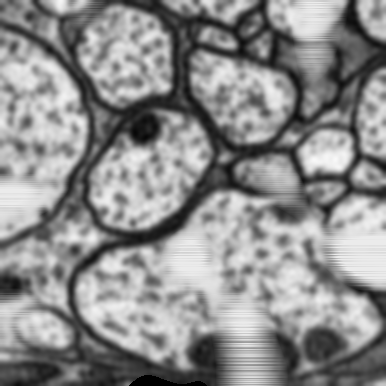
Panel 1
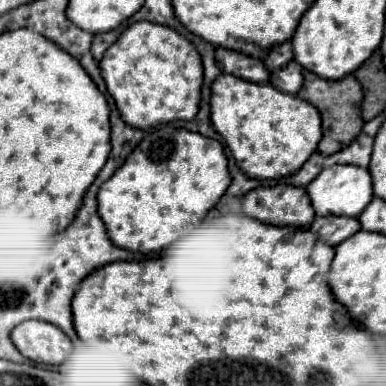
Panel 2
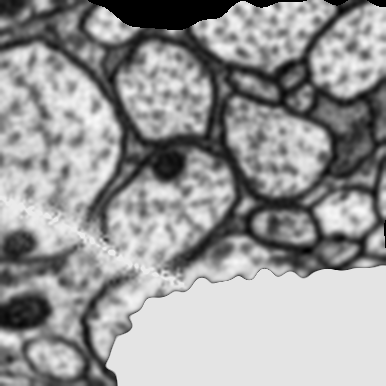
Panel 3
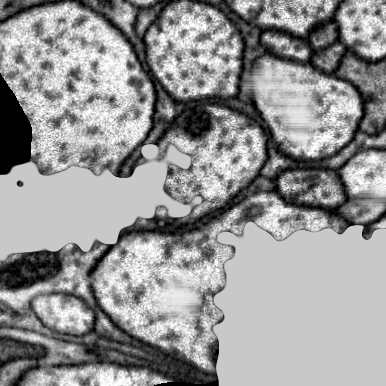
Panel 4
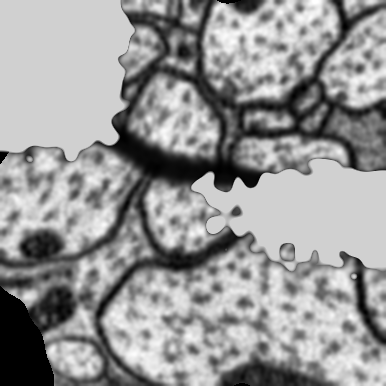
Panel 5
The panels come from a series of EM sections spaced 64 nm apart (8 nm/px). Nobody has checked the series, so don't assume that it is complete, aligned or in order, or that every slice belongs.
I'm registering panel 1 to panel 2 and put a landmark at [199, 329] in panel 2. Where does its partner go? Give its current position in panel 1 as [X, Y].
[195, 304]

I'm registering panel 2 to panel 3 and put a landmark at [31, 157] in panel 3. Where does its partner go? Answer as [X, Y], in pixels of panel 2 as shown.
[23, 144]

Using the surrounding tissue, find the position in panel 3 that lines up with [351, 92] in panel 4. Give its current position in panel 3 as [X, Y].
[323, 134]

